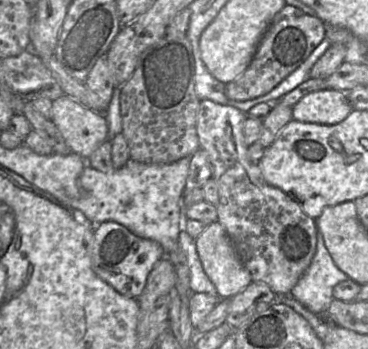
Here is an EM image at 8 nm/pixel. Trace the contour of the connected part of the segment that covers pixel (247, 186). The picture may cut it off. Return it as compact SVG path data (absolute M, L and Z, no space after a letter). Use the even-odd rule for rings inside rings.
M201 100L197 116L198 141L200 148L209 156L212 178L218 187L217 220L226 230L252 280L266 284L277 296L288 296L314 257L318 228L316 220L306 215L289 195L269 185L263 178L258 163L249 159L243 135L246 116L246 113L233 106Z

